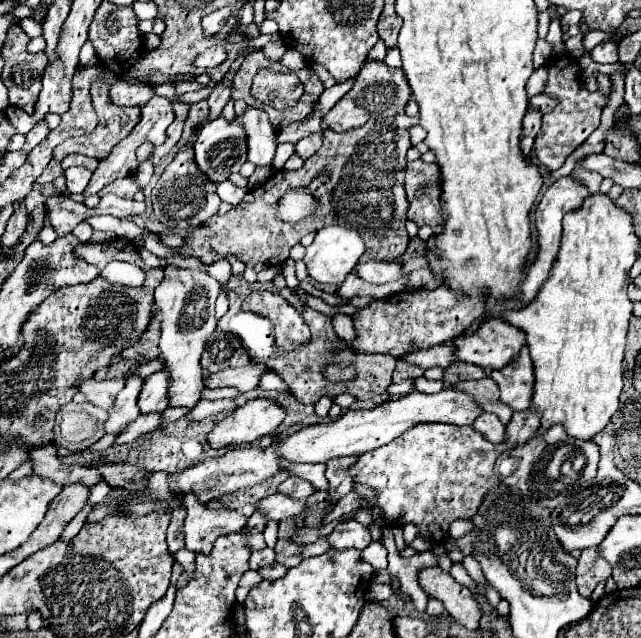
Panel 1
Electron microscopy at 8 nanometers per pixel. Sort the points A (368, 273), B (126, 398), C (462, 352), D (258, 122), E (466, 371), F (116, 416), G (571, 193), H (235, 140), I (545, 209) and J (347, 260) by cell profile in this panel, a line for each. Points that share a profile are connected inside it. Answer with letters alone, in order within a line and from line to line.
A
B F
C
D
E
G I
H
J

